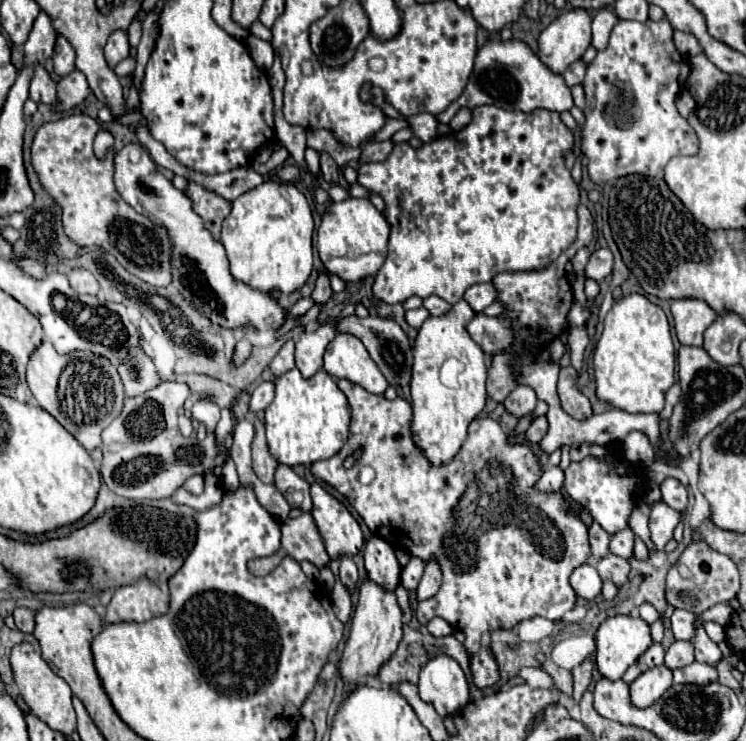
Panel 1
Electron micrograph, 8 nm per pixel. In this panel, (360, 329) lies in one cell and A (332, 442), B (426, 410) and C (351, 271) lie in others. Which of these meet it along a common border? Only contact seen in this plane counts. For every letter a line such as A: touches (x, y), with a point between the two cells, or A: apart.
A: apart
B: touches (412, 366)
C: apart

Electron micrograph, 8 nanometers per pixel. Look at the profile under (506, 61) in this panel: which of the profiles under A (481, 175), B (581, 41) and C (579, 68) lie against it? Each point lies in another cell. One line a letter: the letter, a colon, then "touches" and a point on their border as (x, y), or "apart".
A: touches (516, 110)
B: touches (547, 66)
C: touches (565, 82)

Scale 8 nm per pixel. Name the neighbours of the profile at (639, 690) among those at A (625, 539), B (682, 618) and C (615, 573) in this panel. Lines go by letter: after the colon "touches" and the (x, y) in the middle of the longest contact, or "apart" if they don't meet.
A: apart
B: apart
C: apart

